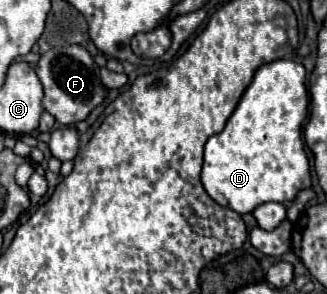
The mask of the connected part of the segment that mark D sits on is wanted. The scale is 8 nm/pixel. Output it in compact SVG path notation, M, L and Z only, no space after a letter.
M285 58L263 64L243 92L227 126L205 144L201 182L207 194L225 208L249 214L265 202L291 204L301 190L311 188L309 158L301 140L307 106L303 64Z

